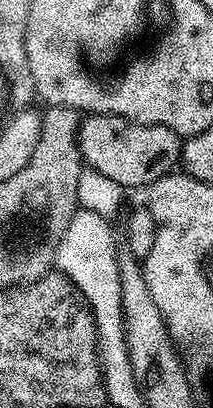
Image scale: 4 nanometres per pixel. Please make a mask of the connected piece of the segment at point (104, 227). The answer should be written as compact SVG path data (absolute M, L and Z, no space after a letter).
M78 208L73 213L56 248L54 266L84 296L93 313L97 329L97 347L103 345L123 345L125 322L122 319L122 284L119 281L119 269L115 241L109 227L110 222L91 209Z

